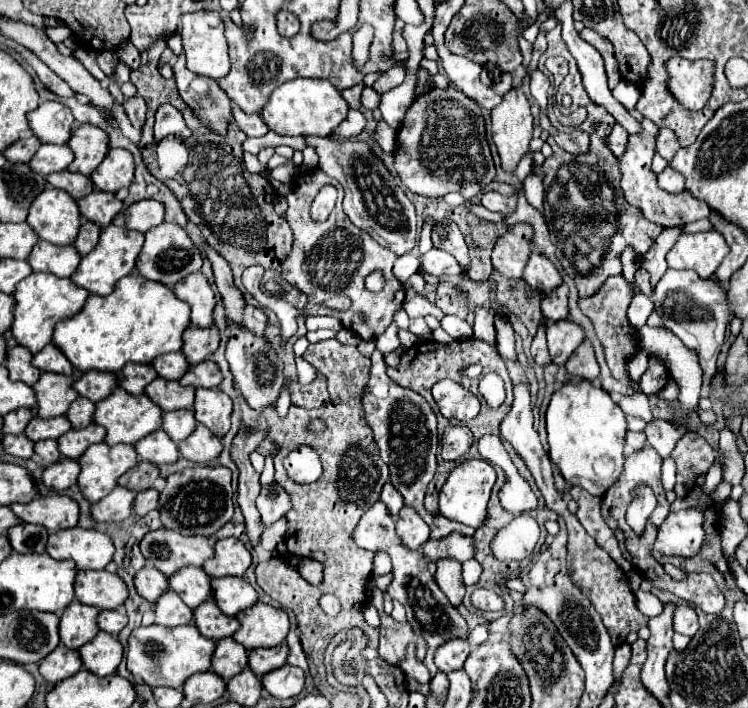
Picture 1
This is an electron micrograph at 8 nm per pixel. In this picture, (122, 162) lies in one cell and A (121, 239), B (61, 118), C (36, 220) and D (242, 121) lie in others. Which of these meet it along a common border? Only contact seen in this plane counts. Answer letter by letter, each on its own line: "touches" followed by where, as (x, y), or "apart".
A: apart
B: apart
C: apart
D: apart

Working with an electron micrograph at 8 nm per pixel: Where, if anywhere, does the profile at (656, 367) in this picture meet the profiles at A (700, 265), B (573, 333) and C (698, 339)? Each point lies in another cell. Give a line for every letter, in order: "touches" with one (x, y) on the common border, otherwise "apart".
A: apart
B: apart
C: apart

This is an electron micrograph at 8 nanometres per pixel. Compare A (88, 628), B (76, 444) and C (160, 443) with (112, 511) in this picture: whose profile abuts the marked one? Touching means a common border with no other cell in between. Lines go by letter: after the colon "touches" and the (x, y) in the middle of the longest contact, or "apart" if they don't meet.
A: apart
B: apart
C: apart

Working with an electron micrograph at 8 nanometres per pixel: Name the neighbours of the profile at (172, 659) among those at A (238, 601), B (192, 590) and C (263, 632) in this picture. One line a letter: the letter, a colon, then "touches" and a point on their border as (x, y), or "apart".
A: apart
B: apart
C: apart

